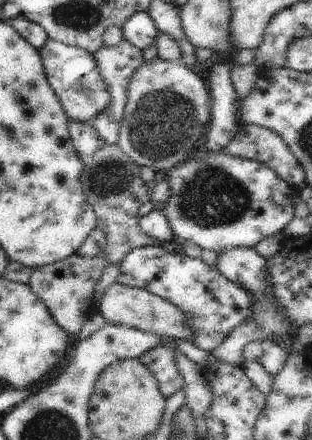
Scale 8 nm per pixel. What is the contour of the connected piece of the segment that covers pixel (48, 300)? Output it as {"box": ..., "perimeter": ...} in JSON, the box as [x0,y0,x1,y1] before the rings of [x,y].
{"box":[28,250,109,335],"perimeter":[[[101,250],[93,258],[81,256],[77,252],[62,261],[41,268],[34,268],[28,285],[47,305],[55,322],[69,335],[78,335],[85,321],[95,311],[92,306],[95,299],[95,288],[97,288],[101,275],[109,265],[105,250]]]}

